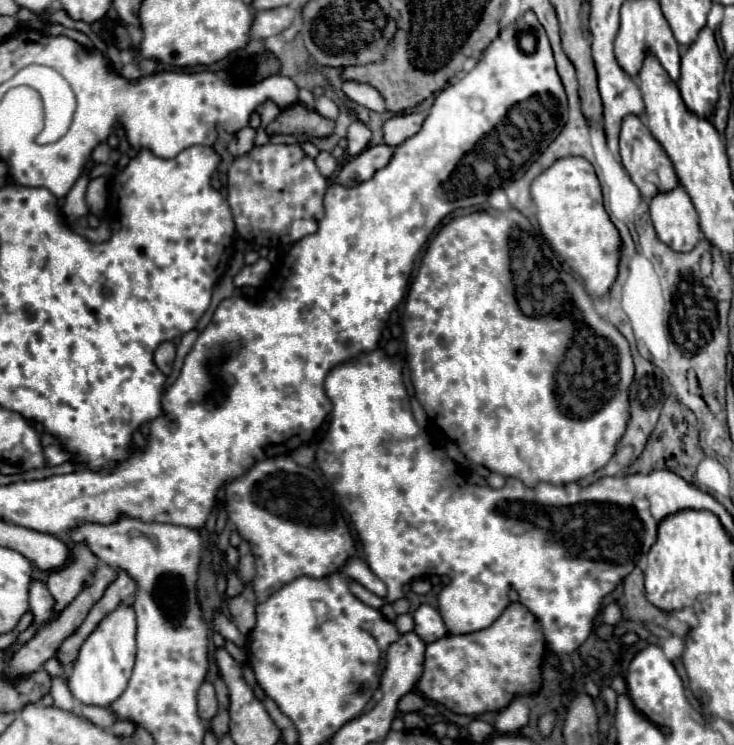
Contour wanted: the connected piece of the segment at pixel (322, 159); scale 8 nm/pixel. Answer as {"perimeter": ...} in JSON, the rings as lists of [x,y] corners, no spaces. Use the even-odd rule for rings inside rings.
{"perimeter":[[[320,151],[320,155],[316,157],[316,165],[318,165],[318,169],[320,169],[320,173],[324,177],[330,177],[336,171],[336,167],[338,167],[336,159],[328,151]]]}

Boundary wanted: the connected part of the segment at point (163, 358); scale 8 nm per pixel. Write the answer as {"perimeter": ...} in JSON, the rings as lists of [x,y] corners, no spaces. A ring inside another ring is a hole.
{"perimeter":[[[170,341],[162,343],[162,345],[158,347],[158,351],[154,353],[154,363],[156,363],[156,367],[158,367],[164,375],[170,375],[174,355],[176,355],[176,347],[174,347],[174,343],[170,343]]]}

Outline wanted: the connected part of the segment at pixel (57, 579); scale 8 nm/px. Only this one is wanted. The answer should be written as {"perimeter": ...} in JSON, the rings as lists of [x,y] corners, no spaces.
{"perimeter":[[[76,545],[72,553],[72,561],[50,573],[48,579],[48,591],[54,597],[54,615],[60,615],[66,605],[72,603],[72,599],[82,591],[82,585],[86,583],[88,575],[96,571],[98,559],[88,551],[86,545]]]}

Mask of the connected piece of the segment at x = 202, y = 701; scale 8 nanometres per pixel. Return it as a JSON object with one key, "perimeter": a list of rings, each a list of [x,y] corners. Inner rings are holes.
{"perimeter":[[[204,681],[202,687],[198,689],[198,715],[202,721],[210,721],[216,713],[218,713],[218,701],[214,685]]]}

